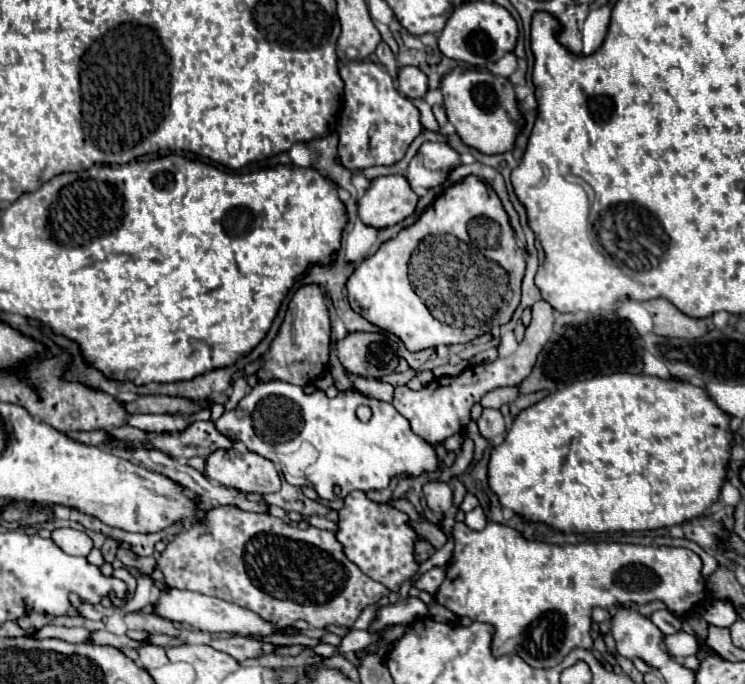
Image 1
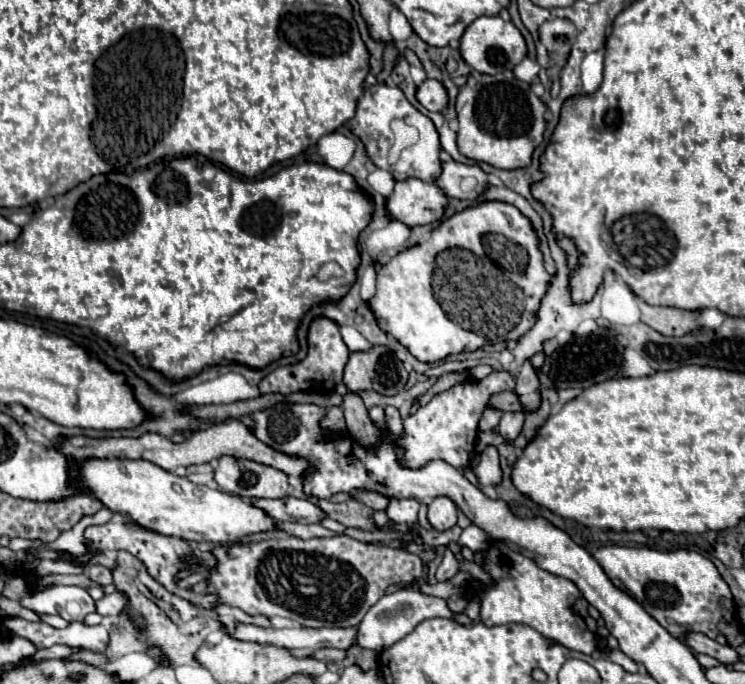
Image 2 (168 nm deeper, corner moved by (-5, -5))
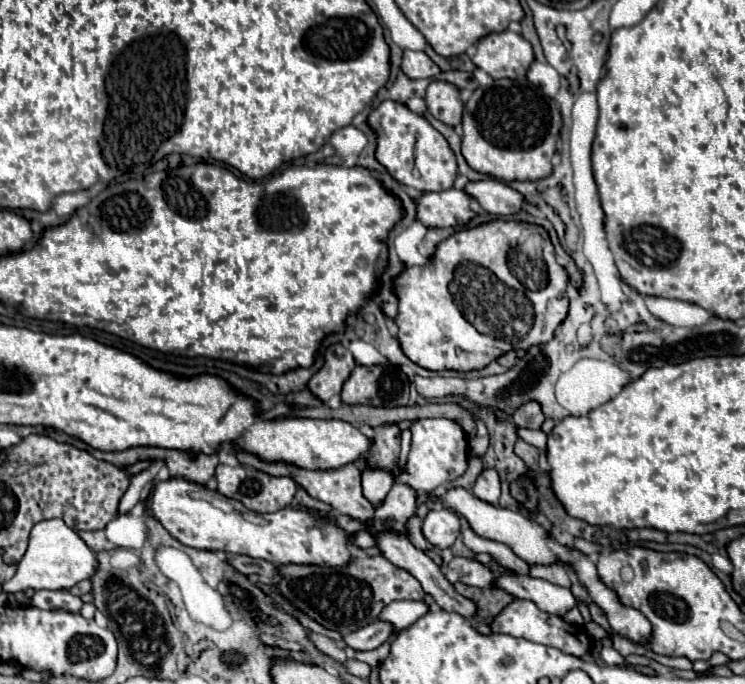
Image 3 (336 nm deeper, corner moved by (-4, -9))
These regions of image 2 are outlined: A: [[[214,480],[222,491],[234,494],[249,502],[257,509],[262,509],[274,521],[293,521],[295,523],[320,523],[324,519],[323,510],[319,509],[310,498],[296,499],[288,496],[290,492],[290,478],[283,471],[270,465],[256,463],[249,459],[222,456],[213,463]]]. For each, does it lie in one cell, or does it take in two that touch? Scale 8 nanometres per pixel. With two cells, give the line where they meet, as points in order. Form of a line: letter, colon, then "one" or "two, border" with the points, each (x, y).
A: two, border (287, 496), (280, 498), (251, 497), (249, 499)

